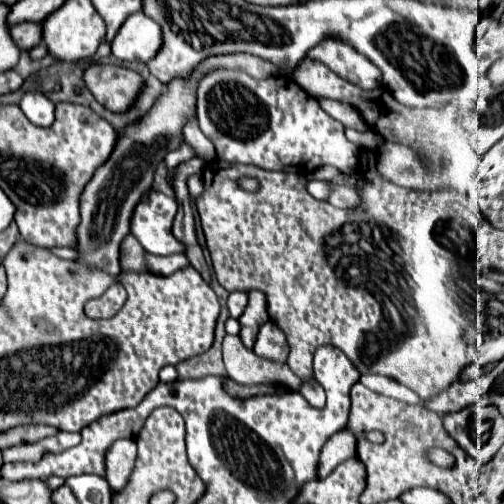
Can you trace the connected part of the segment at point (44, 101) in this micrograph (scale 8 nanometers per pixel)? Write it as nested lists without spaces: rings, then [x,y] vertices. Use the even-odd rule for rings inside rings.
[[[29,91],[23,95],[23,99],[19,101],[19,107],[21,111],[27,115],[27,119],[33,123],[33,125],[39,125],[39,127],[49,127],[53,123],[53,111],[55,111],[55,105],[39,91]]]

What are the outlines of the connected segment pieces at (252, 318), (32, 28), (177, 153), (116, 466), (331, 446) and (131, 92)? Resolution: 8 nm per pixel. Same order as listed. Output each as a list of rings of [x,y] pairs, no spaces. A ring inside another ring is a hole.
[[[255,289],[255,291],[249,293],[249,303],[245,307],[245,313],[239,319],[239,323],[241,323],[239,337],[243,339],[243,343],[249,349],[253,347],[257,331],[259,331],[259,327],[265,321],[269,321],[269,315],[267,315],[267,297],[263,297],[263,291]]]
[[[17,23],[11,27],[11,35],[19,49],[33,49],[43,39],[43,25],[41,23]]]
[[[183,141],[183,143],[181,143],[181,147],[179,147],[179,149],[175,149],[175,151],[171,151],[165,159],[167,159],[167,167],[169,167],[169,169],[175,169],[179,163],[189,161],[189,159],[193,159],[193,157],[195,157],[193,147],[191,147],[191,145],[187,145],[187,143]]]
[[[134,438],[117,440],[105,457],[106,480],[115,491],[125,487],[137,458],[137,443]]]
[[[347,429],[331,435],[331,439],[323,445],[323,451],[319,455],[317,473],[321,475],[321,479],[327,477],[339,463],[355,457],[355,453],[357,453],[357,443],[353,437],[349,437]]]
[[[95,63],[85,71],[85,87],[93,97],[113,113],[129,111],[139,99],[145,81],[137,71]]]

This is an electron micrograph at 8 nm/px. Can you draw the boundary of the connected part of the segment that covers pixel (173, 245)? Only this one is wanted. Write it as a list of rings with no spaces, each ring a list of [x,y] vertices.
[[[151,191],[149,199],[135,207],[131,219],[131,233],[153,255],[185,253],[185,245],[171,233],[171,223],[177,213],[177,199]]]

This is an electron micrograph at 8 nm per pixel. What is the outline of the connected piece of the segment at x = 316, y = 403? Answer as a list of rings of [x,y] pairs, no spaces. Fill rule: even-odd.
[[[315,379],[301,381],[299,393],[307,399],[307,403],[311,407],[323,407],[325,405],[325,391],[323,391],[323,387],[319,383],[315,383]]]

